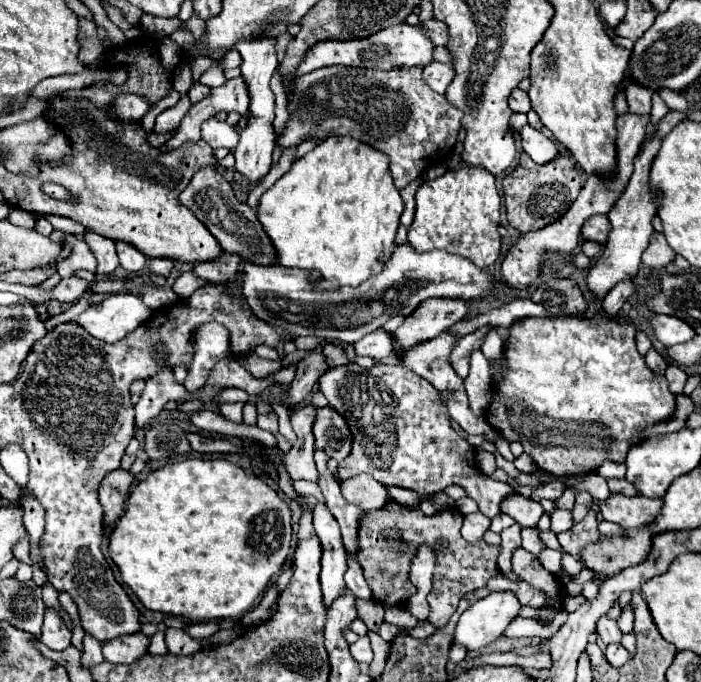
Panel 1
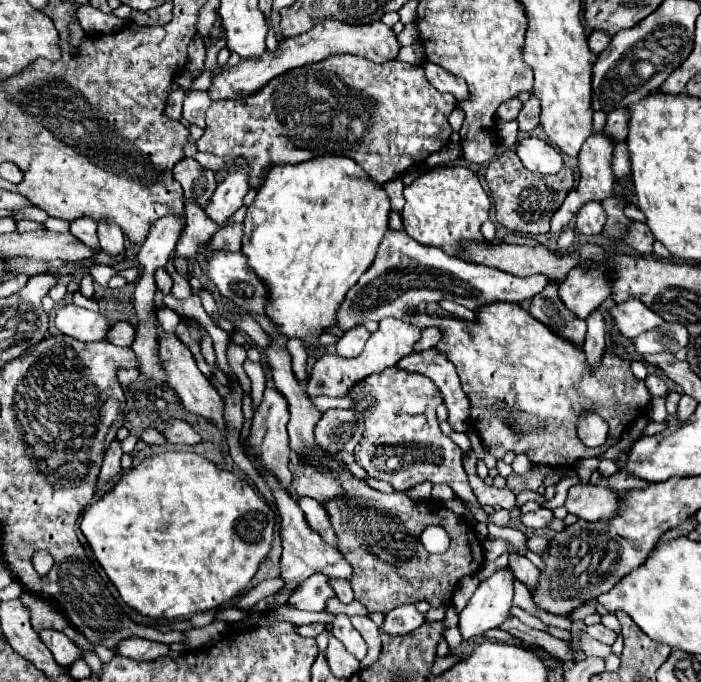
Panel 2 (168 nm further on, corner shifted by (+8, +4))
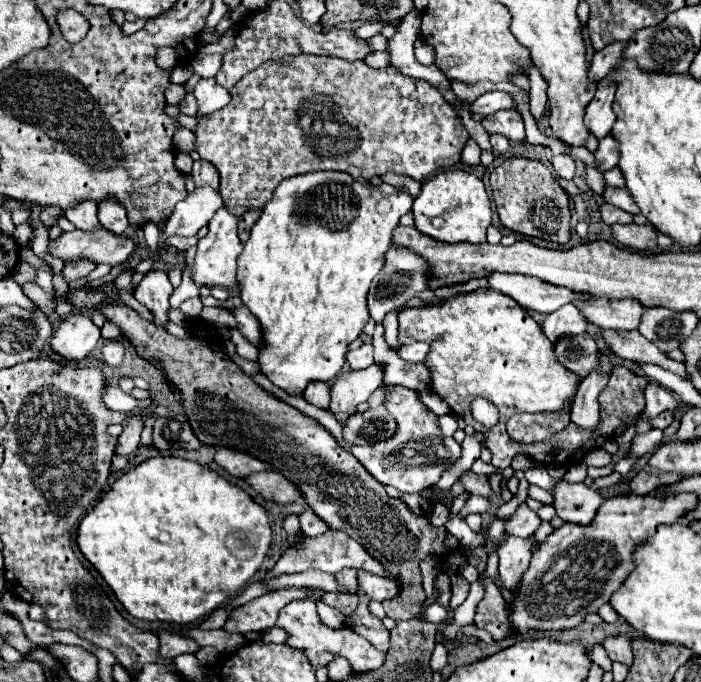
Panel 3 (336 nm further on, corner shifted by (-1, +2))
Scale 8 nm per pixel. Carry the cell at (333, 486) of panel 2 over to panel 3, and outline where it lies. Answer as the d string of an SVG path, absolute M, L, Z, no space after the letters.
M277 470L251 474L251 476L247 476L247 482L265 500L273 500L277 504L293 504L297 500L303 500L303 492L291 480L287 480L281 472L277 472Z

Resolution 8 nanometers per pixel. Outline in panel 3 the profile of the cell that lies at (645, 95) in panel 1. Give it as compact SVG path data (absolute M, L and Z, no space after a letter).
M607 134L603 140L599 140L599 148L595 150L597 164L603 172L611 170L619 164L619 140L615 140L613 134Z

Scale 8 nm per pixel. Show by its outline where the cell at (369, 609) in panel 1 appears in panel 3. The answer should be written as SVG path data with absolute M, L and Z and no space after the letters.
M347 568L343 572L337 572L335 574L335 582L339 584L341 590L345 590L349 594L357 594L357 576L355 576L355 570Z

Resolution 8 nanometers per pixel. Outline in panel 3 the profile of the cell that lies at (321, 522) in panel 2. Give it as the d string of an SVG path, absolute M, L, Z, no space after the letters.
M307 508L299 518L301 518L301 530L303 530L305 536L313 536L315 538L317 534L321 536L321 534L325 534L329 530L327 524L311 508Z

